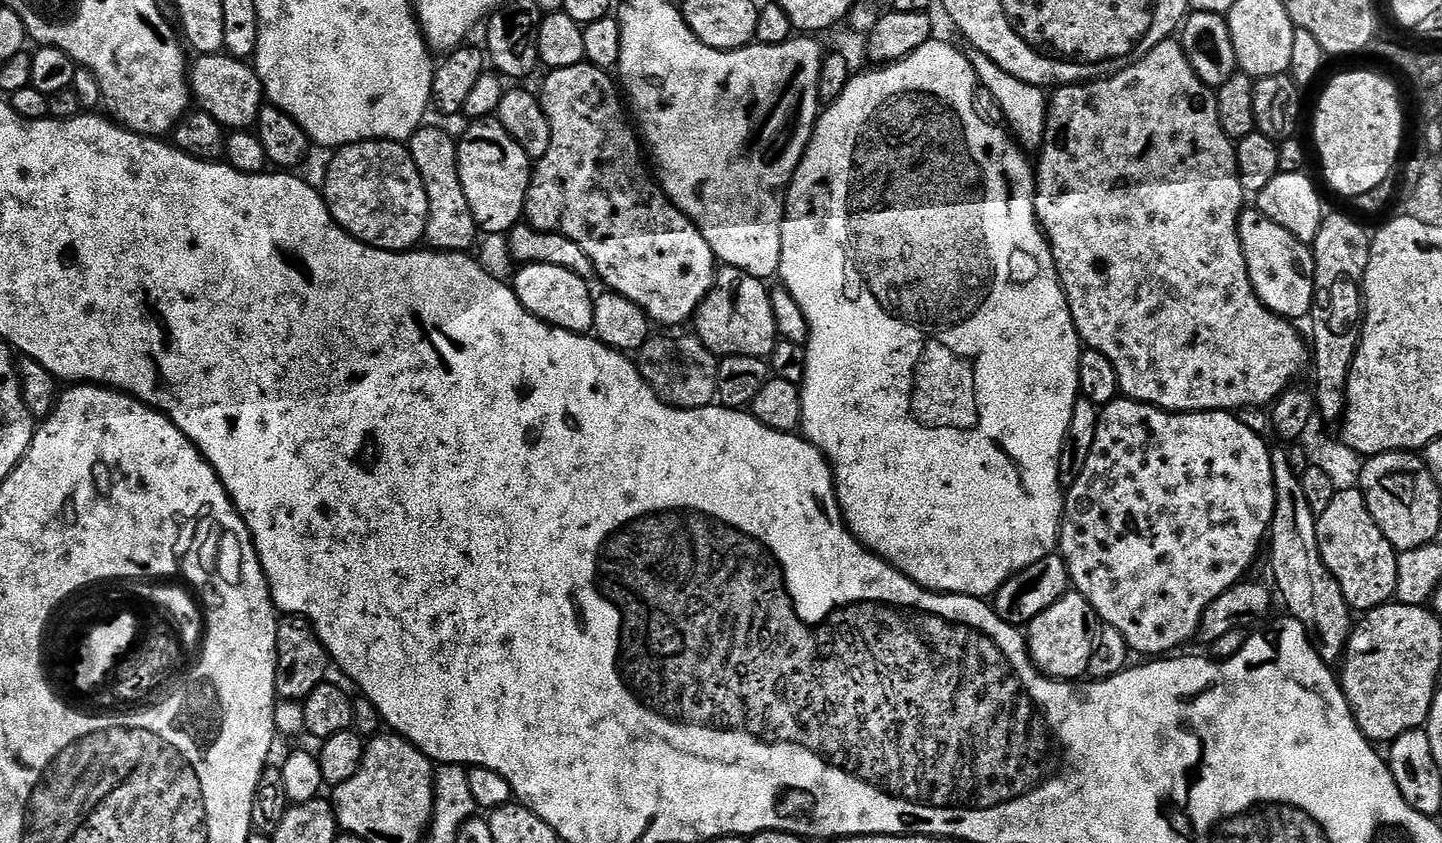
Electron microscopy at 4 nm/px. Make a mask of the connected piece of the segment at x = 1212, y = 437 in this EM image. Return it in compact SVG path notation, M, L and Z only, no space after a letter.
M1117 398L1110 401L1109 404L1100 408L1100 421L1098 422L1098 430L1094 434L1094 446L1090 446L1090 458L1086 458L1086 466L1082 470L1082 474L1078 474L1078 482L1074 482L1072 488L1067 489L1064 497L1064 518L1060 521L1060 539L1058 541L1059 555L1064 557L1066 566L1068 567L1068 578L1071 587L1084 595L1086 602L1090 602L1090 606L1094 606L1094 610L1099 614L1101 621L1105 625L1120 631L1128 644L1129 649L1133 653L1141 652L1144 658L1160 658L1165 654L1172 654L1175 648L1180 648L1188 639L1195 637L1200 631L1200 619L1206 610L1206 606L1210 606L1210 602L1214 602L1214 598L1218 598L1222 594L1226 594L1226 590L1230 590L1234 585L1241 583L1245 579L1244 576L1252 568L1252 563L1256 560L1256 555L1260 552L1260 547L1265 547L1266 541L1270 536L1272 527L1272 519L1274 518L1274 506L1276 505L1276 491L1274 490L1274 470L1272 469L1272 454L1269 445L1264 445L1265 437L1243 424L1239 415L1233 414L1228 410L1218 412L1165 412L1163 408L1156 408L1153 404L1144 404L1141 400L1130 400L1127 398Z

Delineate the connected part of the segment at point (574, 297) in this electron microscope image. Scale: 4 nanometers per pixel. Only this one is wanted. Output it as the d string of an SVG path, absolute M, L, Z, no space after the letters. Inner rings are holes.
M526 264L514 276L514 291L524 309L537 316L539 320L551 324L553 328L561 328L567 332L581 334L592 332L594 292L591 292L588 287L590 287L589 281L583 280L578 274L562 266Z

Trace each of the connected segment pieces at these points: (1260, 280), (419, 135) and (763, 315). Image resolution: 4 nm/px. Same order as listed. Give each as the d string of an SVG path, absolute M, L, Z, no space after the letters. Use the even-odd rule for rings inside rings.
M1245 210L1240 214L1240 245L1246 258L1246 266L1250 274L1250 282L1254 286L1256 296L1276 316L1283 316L1289 322L1300 322L1312 311L1312 300L1316 297L1314 290L1314 258L1309 245L1303 244L1290 230L1282 230L1278 222L1270 222L1258 211Z
M423 125L408 141L408 149L415 165L418 166L423 185L426 186L428 220L425 241L427 245L435 251L443 252L466 252L473 249L480 231L474 222L465 191L462 190L455 137L452 138L443 127Z
M727 266L717 271L710 294L696 312L695 324L695 339L716 358L736 355L771 357L780 336L769 285L742 270Z

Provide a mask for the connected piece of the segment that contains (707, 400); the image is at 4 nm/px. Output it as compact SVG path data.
M653 335L640 347L635 361L644 381L673 408L707 408L717 399L717 365L695 339L671 340Z

